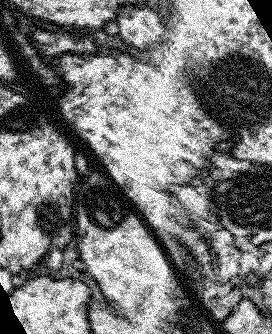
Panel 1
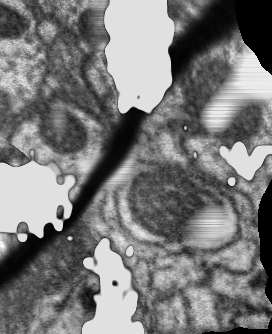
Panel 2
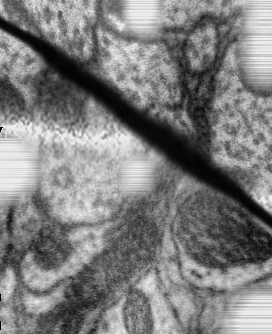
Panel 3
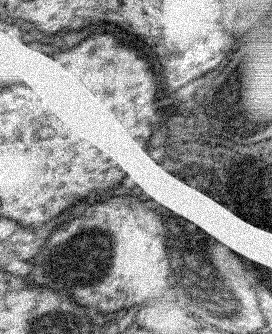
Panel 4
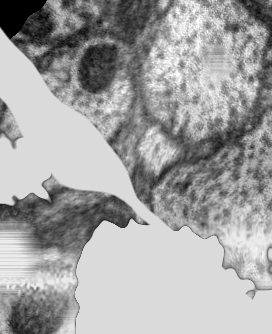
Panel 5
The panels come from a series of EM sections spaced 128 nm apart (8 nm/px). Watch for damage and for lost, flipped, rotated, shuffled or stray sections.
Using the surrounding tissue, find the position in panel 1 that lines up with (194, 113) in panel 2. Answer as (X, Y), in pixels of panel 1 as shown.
(205, 121)

